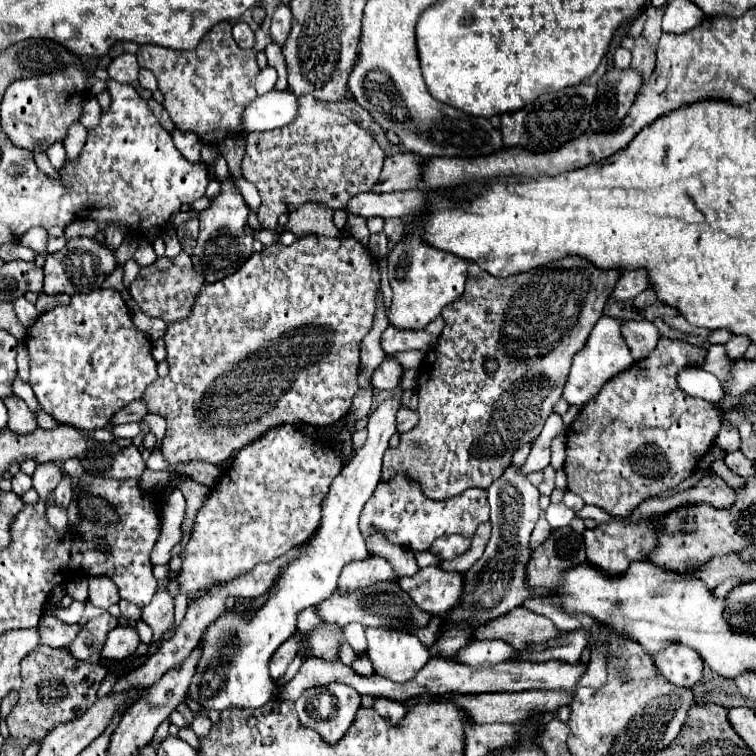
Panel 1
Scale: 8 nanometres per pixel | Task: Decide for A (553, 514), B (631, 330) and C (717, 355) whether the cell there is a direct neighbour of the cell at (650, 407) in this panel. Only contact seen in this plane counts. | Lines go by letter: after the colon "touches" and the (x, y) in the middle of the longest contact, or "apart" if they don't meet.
A: touches (567, 506)
B: touches (650, 353)
C: touches (704, 359)

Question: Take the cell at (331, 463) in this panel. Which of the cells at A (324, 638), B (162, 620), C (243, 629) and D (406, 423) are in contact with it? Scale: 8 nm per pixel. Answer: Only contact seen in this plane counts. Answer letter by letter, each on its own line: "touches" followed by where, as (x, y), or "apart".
A: apart
B: touches (169, 592)
C: touches (320, 507)
D: apart

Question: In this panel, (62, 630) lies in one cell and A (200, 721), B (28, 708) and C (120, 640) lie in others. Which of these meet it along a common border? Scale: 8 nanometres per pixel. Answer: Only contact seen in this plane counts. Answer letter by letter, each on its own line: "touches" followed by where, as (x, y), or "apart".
A: apart
B: touches (51, 646)
C: apart

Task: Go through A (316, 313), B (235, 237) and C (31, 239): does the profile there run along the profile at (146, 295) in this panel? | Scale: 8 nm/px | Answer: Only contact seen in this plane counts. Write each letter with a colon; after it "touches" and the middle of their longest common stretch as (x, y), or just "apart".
A: touches (190, 309)
B: touches (197, 270)
C: apart

